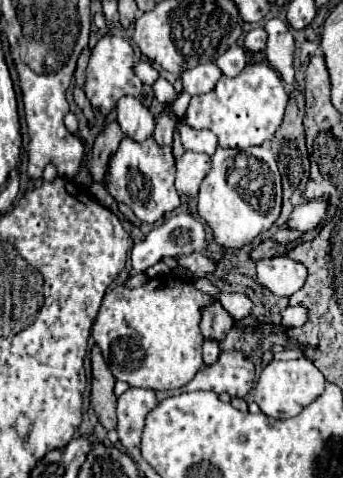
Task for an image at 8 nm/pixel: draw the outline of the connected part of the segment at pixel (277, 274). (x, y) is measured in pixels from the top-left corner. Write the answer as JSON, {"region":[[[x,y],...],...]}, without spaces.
{"region":[[[274,256],[256,262],[258,282],[264,284],[276,296],[292,296],[298,292],[306,278],[308,270],[304,264],[288,258],[288,256]]]}

